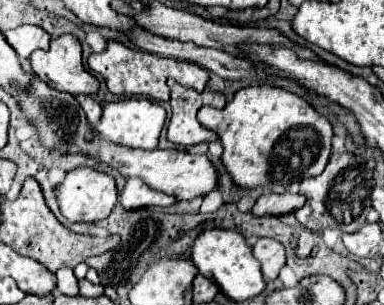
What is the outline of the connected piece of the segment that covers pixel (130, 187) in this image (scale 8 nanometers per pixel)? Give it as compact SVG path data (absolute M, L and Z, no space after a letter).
M129 177L125 183L125 189L121 193L121 205L125 209L141 209L141 207L169 207L177 203L175 197L165 195L161 191L153 191L143 183L143 179Z

